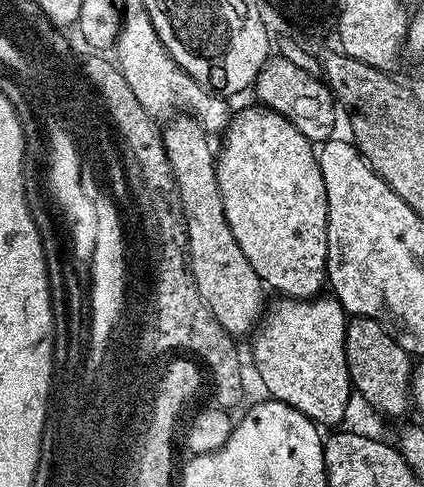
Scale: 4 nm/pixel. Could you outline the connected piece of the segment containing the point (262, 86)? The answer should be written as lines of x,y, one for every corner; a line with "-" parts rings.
272,57
255,79
253,94
268,111
275,111
301,129
312,145
322,145
336,134
335,111
337,103
333,92
322,78
315,78
297,65
280,57

